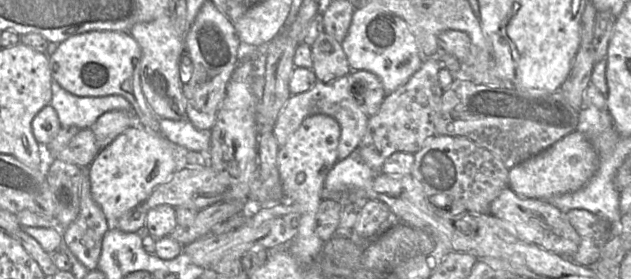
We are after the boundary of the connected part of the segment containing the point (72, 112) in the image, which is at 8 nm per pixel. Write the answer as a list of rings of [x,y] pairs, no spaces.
[[[52,80],[50,105],[56,110],[61,126],[91,128],[105,112],[123,110],[133,113],[131,103],[121,95],[83,97],[63,89]]]

